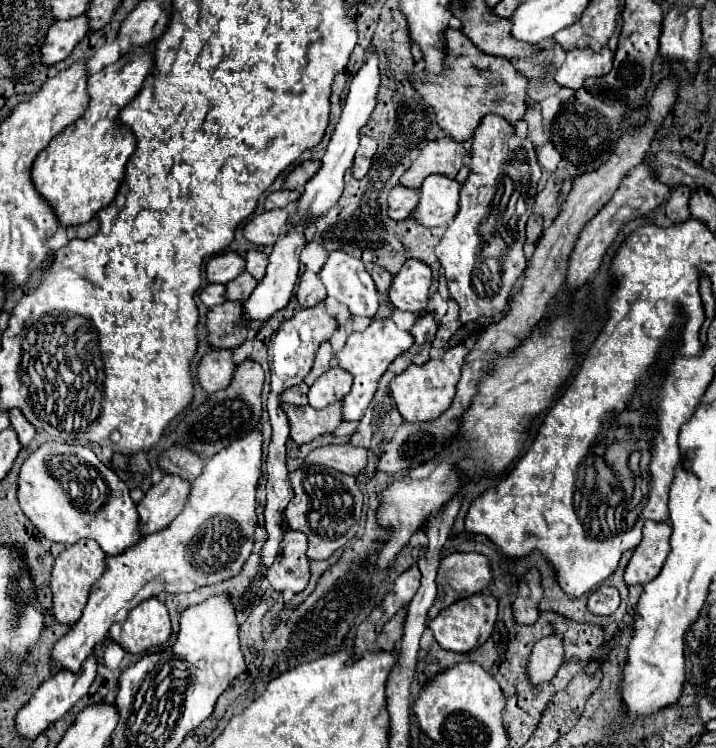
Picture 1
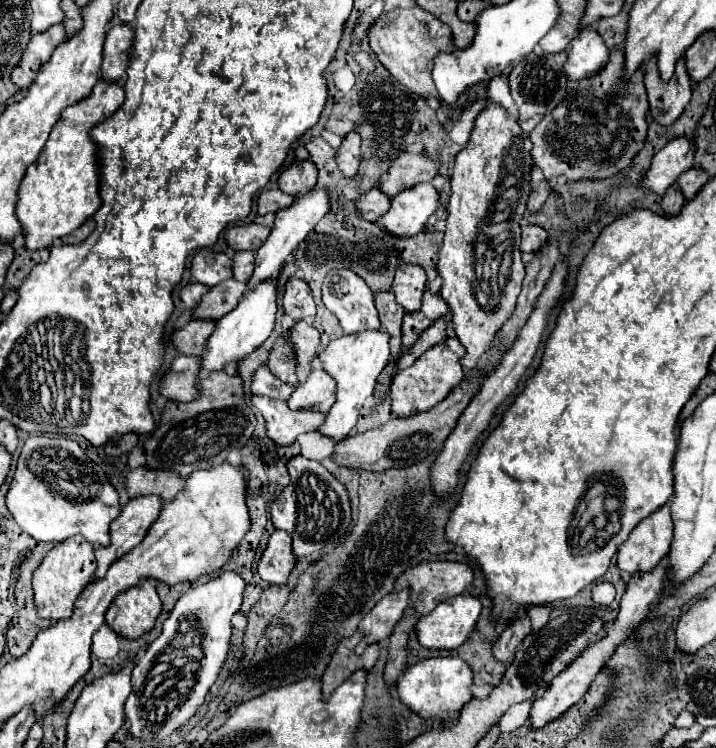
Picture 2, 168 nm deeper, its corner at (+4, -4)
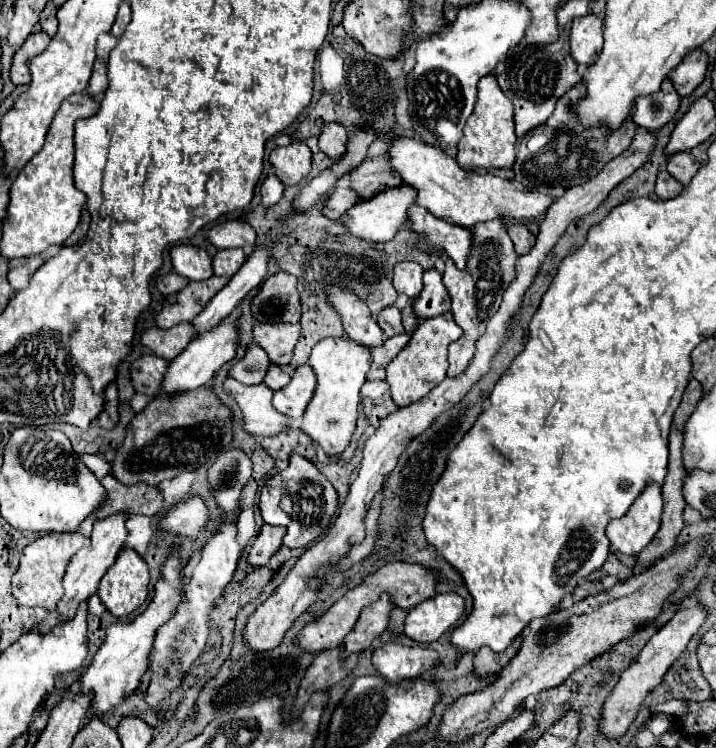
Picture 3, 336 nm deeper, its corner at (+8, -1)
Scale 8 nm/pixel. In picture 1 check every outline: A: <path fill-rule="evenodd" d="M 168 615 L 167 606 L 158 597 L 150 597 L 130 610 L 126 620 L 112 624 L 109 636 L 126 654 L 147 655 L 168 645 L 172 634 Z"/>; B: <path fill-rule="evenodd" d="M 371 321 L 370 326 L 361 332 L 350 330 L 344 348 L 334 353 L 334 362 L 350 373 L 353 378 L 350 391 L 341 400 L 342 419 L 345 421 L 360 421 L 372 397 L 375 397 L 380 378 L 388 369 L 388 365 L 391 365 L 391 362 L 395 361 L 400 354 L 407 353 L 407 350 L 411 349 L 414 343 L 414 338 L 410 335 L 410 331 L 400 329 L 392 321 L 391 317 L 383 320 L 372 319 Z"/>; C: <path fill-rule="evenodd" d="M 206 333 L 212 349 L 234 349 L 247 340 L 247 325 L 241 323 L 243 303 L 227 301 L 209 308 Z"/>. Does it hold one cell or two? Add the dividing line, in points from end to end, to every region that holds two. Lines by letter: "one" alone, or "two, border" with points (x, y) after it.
A: one
B: one
C: one

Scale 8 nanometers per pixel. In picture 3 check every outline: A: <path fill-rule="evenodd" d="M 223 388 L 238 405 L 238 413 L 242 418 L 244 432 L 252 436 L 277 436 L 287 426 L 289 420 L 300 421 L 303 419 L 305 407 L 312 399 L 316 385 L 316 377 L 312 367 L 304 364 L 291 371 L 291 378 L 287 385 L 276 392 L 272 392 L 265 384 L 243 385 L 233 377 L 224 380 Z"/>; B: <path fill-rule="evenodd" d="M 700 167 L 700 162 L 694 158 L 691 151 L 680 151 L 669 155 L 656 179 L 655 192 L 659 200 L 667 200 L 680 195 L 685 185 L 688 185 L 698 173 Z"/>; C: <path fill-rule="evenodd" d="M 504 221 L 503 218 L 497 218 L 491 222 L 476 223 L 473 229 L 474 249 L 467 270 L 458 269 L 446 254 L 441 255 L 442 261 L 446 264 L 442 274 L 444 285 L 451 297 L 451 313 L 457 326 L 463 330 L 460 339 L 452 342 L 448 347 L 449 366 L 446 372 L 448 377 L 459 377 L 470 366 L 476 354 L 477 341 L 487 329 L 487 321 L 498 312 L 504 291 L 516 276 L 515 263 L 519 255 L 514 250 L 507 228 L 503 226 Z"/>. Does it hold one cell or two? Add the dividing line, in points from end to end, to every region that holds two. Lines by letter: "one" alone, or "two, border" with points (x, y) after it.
A: two, border (273, 392), (271, 405), (276, 411), (284, 414), (289, 419)
B: two, border (664, 167), (674, 177), (684, 186)
C: one

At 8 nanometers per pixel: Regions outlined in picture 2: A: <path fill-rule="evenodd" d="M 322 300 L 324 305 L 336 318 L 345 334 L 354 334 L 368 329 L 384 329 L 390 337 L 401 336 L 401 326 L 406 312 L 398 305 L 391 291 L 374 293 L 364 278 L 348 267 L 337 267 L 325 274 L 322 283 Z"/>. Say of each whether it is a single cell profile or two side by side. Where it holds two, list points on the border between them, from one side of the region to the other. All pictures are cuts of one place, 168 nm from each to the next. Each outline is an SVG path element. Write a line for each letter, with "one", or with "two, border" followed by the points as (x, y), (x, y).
A: two, border (375, 293), (374, 304), (380, 327)

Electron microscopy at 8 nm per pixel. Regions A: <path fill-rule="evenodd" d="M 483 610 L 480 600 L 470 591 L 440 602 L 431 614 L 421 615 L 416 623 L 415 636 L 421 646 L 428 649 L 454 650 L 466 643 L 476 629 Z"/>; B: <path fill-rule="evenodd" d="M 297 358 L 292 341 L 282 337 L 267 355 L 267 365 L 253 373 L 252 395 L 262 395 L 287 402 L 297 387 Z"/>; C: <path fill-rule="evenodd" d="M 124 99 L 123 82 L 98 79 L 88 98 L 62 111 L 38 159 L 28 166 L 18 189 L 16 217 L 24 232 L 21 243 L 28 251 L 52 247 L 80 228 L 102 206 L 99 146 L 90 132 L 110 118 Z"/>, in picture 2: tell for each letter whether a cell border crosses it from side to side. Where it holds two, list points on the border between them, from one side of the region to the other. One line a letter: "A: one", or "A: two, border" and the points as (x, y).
A: one
B: two, border (267, 364), (267, 368), (273, 375), (285, 382), (296, 384)
C: one

